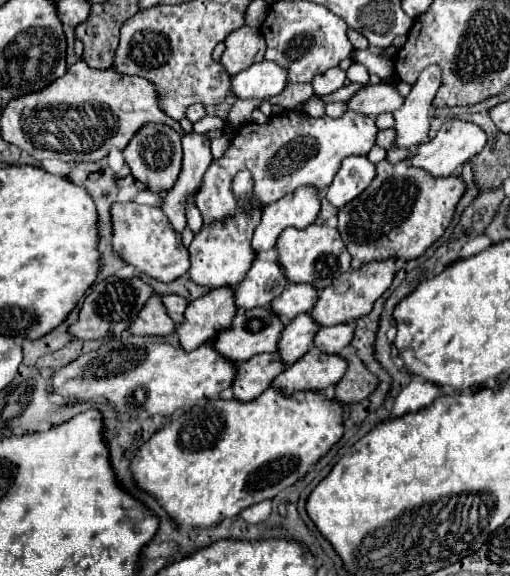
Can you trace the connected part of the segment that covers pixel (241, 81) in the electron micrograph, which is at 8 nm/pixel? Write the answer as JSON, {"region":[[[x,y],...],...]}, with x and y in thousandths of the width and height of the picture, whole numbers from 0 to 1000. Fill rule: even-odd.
{"region":[[[514,104],[494,118],[455,132],[455,156],[463,170],[525,170],[545,167],[565,146],[561,118]]]}

